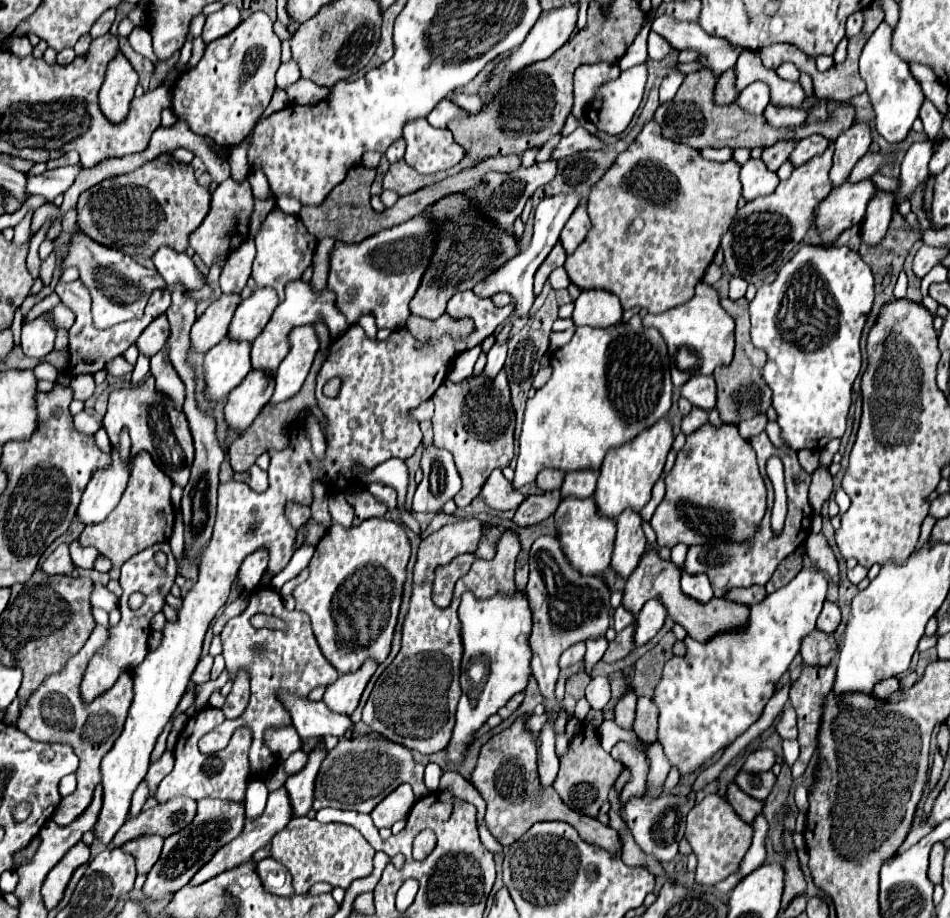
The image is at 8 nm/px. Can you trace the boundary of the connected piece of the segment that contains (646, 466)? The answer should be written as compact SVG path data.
M662 417L652 427L644 429L640 435L636 435L632 441L620 445L616 449L610 449L600 467L598 487L594 493L598 513L602 513L606 517L618 517L626 507L630 507L634 511L642 511L642 507L650 501L654 483L662 475L666 455L672 449L672 441L674 441L672 423L668 421L668 417Z

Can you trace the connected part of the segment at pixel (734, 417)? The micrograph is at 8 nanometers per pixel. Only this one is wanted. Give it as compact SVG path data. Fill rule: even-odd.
M722 299L722 307L728 315L732 315L735 321L735 352L732 365L724 369L716 369L714 379L718 385L718 405L720 417L726 423L740 423L744 419L750 419L758 413L764 413L772 405L772 391L768 391L768 385L764 385L764 379L760 377L760 369L764 365L764 351L756 349L750 341L750 315L748 315L748 301L746 299Z

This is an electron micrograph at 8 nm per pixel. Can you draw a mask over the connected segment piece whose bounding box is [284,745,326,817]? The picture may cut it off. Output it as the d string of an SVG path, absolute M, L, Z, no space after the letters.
M318 745L310 757L308 757L308 763L306 767L296 773L296 775L290 775L288 781L286 781L286 791L290 795L290 801L292 801L292 815L294 817L304 817L310 809L312 809L312 781L316 779L316 773L320 769L320 761L324 759L324 749L322 745Z

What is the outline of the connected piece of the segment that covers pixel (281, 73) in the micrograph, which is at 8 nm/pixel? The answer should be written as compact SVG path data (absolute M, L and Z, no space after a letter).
M291 59L289 62L281 63L276 73L276 85L278 87L288 87L300 79L300 69L298 63Z

